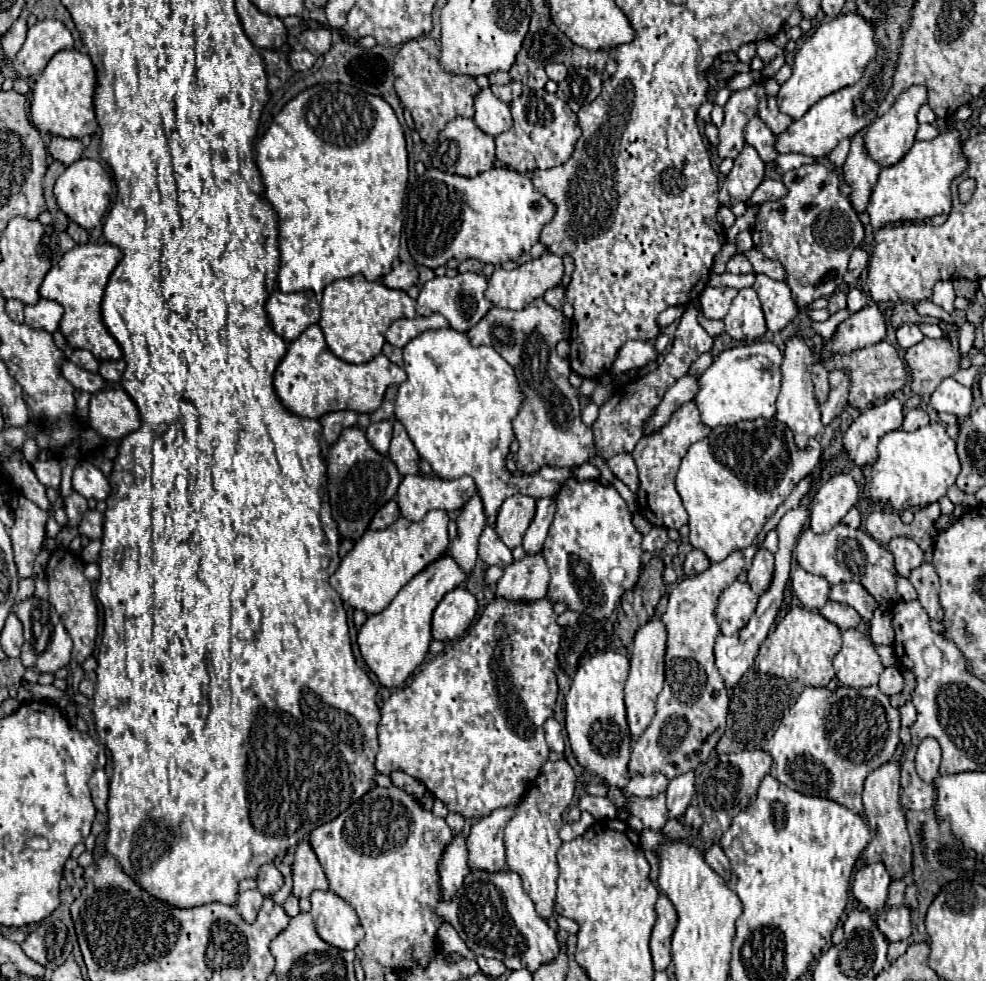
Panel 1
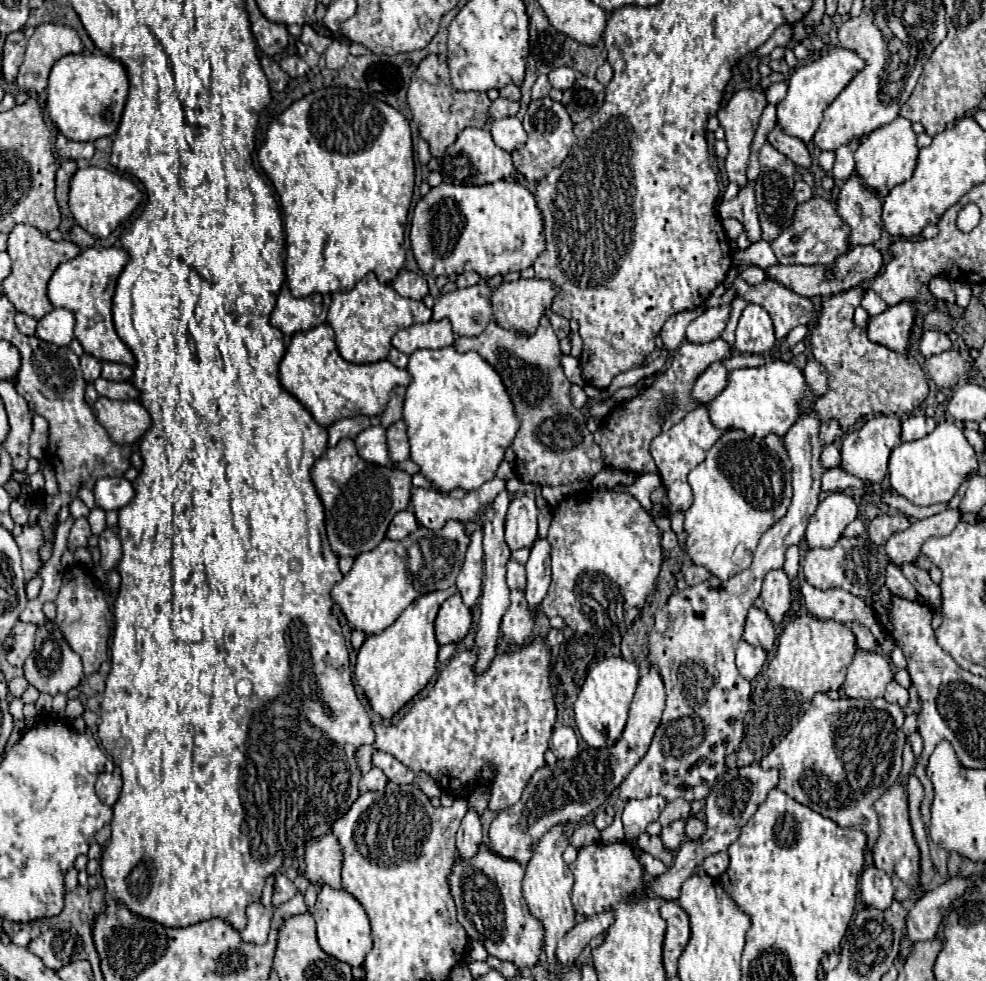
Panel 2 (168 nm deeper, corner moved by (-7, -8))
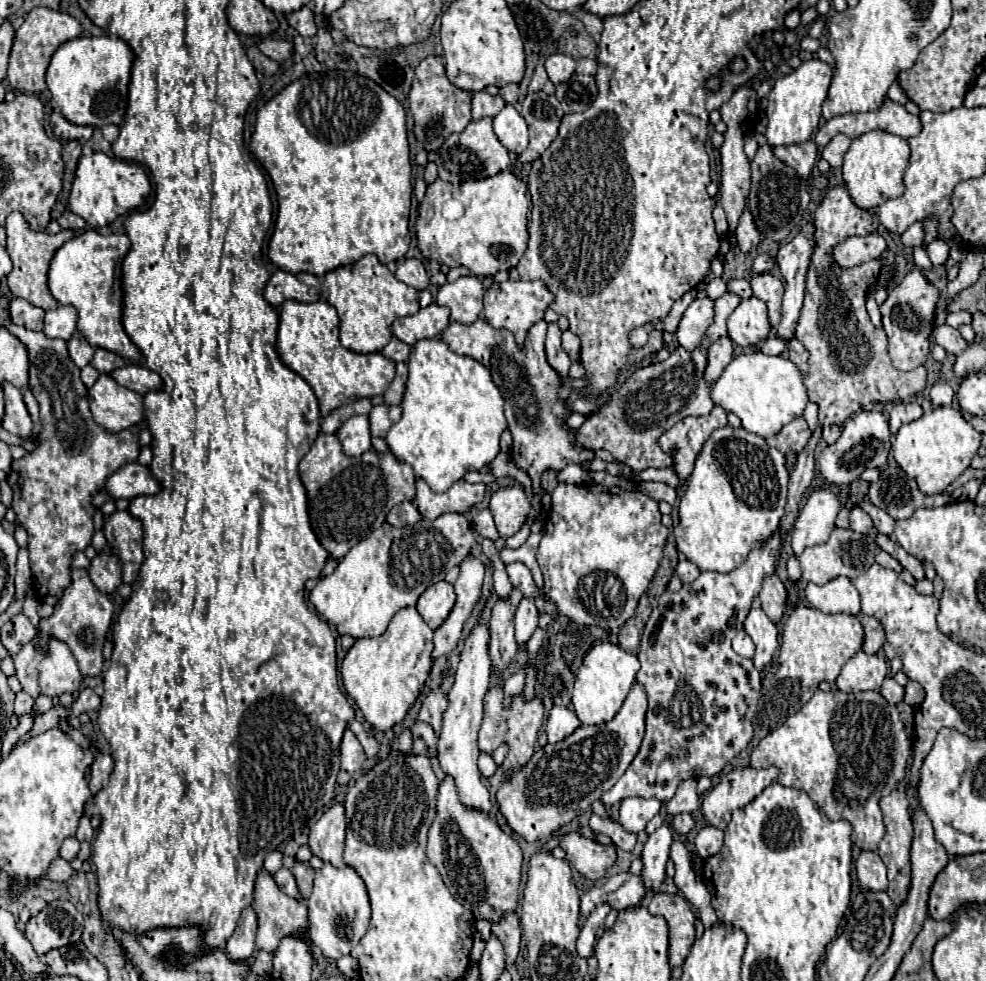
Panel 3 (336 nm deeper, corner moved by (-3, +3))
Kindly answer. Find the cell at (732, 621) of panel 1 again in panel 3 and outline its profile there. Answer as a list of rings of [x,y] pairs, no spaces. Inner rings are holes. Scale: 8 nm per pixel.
[[[750,609],[744,623],[744,631],[752,637],[756,645],[756,653],[752,657],[754,667],[762,671],[766,665],[772,663],[772,657],[778,649],[778,629],[762,609]]]

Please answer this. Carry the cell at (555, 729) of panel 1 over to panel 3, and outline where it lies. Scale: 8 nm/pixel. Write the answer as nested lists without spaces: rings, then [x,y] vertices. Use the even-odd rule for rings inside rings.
[[[554,705],[548,713],[548,719],[546,719],[546,735],[548,735],[548,741],[550,743],[556,743],[556,741],[562,741],[564,737],[568,737],[570,733],[574,733],[578,727],[580,727],[580,719],[576,717],[574,711],[570,711],[568,707],[560,707],[560,705]]]

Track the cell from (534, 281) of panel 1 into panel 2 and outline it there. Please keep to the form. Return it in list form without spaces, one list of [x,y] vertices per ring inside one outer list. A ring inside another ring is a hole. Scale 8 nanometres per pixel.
[[[520,278],[516,282],[502,282],[494,294],[492,294],[492,310],[494,310],[494,320],[502,328],[512,328],[520,330],[524,334],[532,334],[536,330],[536,324],[544,310],[552,304],[554,296],[558,294],[558,286],[552,280],[540,280],[540,278]]]

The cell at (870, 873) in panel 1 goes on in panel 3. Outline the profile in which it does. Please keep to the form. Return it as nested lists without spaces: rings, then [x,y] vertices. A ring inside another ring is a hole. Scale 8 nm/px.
[[[862,851],[854,863],[858,883],[868,891],[884,891],[888,885],[886,865],[876,851]]]

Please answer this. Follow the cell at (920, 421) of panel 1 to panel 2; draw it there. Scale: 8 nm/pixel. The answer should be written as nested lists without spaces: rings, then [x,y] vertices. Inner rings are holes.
[[[908,416],[902,422],[902,440],[918,440],[930,434],[936,428],[936,422],[928,416]]]

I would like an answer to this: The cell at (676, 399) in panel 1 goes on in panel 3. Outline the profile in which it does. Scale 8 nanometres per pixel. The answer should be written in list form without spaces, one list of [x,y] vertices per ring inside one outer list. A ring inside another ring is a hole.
[[[720,337],[718,341],[714,341],[708,349],[708,367],[704,373],[704,379],[708,383],[716,381],[716,377],[720,377],[720,373],[726,369],[726,365],[734,359],[734,349],[732,349],[732,339],[730,337]]]

